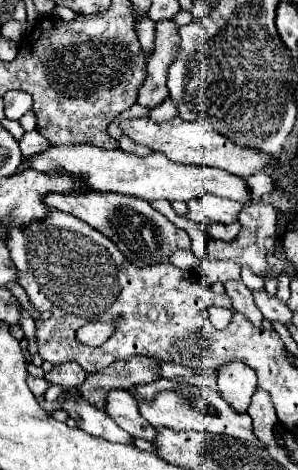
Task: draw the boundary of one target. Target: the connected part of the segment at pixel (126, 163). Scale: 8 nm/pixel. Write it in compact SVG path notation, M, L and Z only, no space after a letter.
M52 145L42 155L30 159L30 167L44 171L48 175L56 175L56 169L62 167L60 173L72 173L80 179L86 179L88 185L96 191L112 191L140 197L144 201L166 199L166 201L190 201L202 195L218 195L226 199L234 199L246 203L250 199L250 191L246 191L246 179L232 175L228 171L216 167L196 167L196 165L180 165L166 159L162 153L150 155L130 155L122 149L102 149L94 145L74 145L74 147L56 147Z

